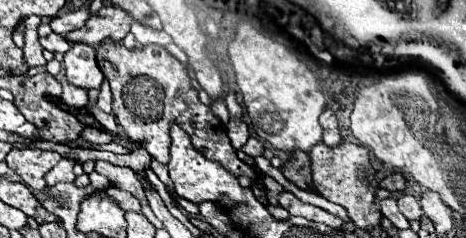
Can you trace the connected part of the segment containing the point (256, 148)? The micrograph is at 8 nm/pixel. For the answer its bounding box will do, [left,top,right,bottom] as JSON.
[242,138,264,158]

